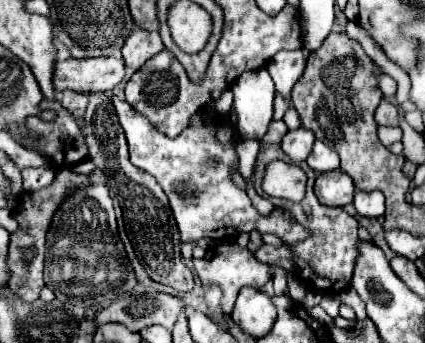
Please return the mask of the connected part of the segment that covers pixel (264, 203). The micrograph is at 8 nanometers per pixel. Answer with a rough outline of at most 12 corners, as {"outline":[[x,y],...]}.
{"outline":[[254,175],[247,182],[246,193],[255,209],[268,216],[274,205],[259,196],[254,188]]}

